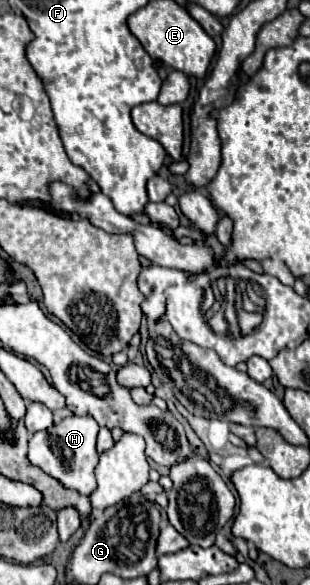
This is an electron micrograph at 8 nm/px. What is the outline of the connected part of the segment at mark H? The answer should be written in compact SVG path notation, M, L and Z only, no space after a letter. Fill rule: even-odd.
M72 414L60 422L54 422L50 428L42 432L34 432L34 436L28 440L28 460L32 466L40 468L54 480L62 482L66 488L78 490L80 494L88 496L96 488L96 478L94 478L94 466L98 460L96 434L98 434L98 424L92 416ZM48 460L52 460L50 470L48 470ZM60 460L64 462L60 464Z

